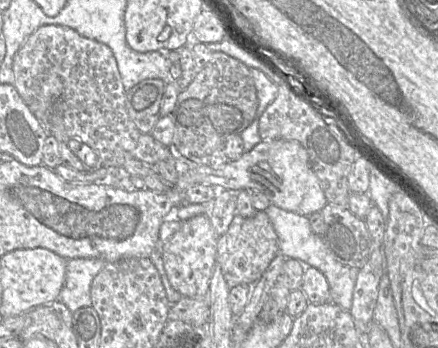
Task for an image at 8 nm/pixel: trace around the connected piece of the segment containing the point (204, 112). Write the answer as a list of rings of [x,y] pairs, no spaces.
[[[213,52],[211,59],[205,65],[205,67],[196,72],[193,81],[189,84],[189,86],[186,89],[184,89],[178,95],[175,107],[172,113],[170,114],[174,122],[174,136],[172,144],[174,145],[175,149],[179,154],[184,156],[191,162],[206,165],[208,163],[209,157],[220,144],[225,144],[226,140],[231,136],[241,134],[241,132],[252,123],[252,121],[256,116],[257,107],[258,107],[257,92],[254,85],[254,81],[250,73],[250,69],[239,60],[232,58],[231,56],[228,56],[225,53]]]

